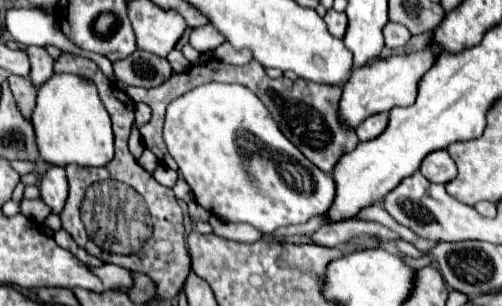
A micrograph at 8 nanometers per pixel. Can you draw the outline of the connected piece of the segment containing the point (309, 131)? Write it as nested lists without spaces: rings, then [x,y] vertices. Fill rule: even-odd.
[[[208,59],[206,65],[194,65],[180,75],[172,75],[166,83],[162,83],[158,87],[150,87],[150,89],[128,87],[126,89],[126,93],[130,95],[132,101],[140,101],[140,103],[150,105],[152,119],[150,119],[150,123],[140,127],[140,133],[142,133],[142,139],[144,139],[146,147],[160,159],[160,163],[164,163],[170,169],[176,169],[176,163],[168,155],[168,149],[166,149],[164,139],[162,139],[166,107],[168,107],[170,101],[188,93],[196,85],[210,83],[210,81],[238,83],[238,85],[246,85],[250,91],[254,91],[262,99],[262,103],[270,109],[270,113],[274,115],[280,131],[294,143],[294,147],[298,147],[304,153],[304,157],[308,161],[312,161],[324,173],[330,173],[334,169],[334,163],[338,163],[338,159],[346,151],[352,151],[358,145],[358,137],[356,137],[354,129],[346,127],[338,119],[338,103],[340,103],[340,97],[342,97],[342,89],[338,89],[338,87],[318,87],[318,83],[306,83],[306,79],[298,79],[298,81],[290,81],[286,77],[270,79],[264,73],[264,67],[258,61],[250,61],[248,65],[236,67],[236,65],[222,63],[218,59]]]

